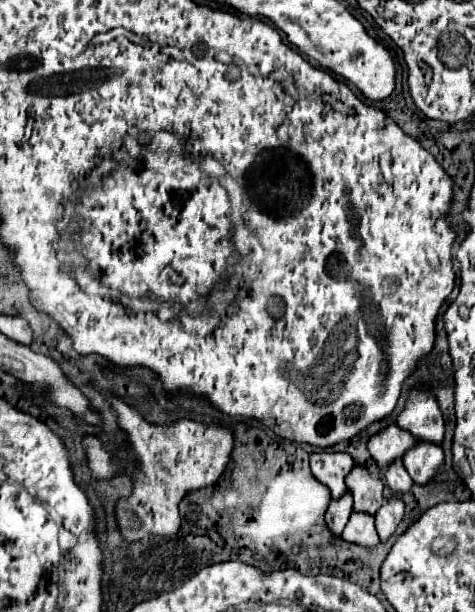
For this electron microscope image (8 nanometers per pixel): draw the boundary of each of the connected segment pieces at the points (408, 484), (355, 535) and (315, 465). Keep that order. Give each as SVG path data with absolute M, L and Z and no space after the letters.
M397 459L397 461L393 461L393 463L389 465L389 469L385 471L385 481L387 481L389 489L391 489L395 495L407 493L407 491L411 491L411 487L413 487L413 481L409 479L409 473L405 471L401 459Z
M351 513L341 539L347 543L373 549L379 543L379 535L375 531L375 519L369 513Z
M313 453L311 455L311 471L313 475L329 487L331 497L339 499L347 493L345 475L353 469L353 457L347 453Z

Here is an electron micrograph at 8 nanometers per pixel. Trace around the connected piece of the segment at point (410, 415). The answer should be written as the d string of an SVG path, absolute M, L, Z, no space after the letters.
M417 389L409 395L409 401L397 419L397 425L409 431L417 441L437 445L443 443L445 421L435 397L427 389Z

